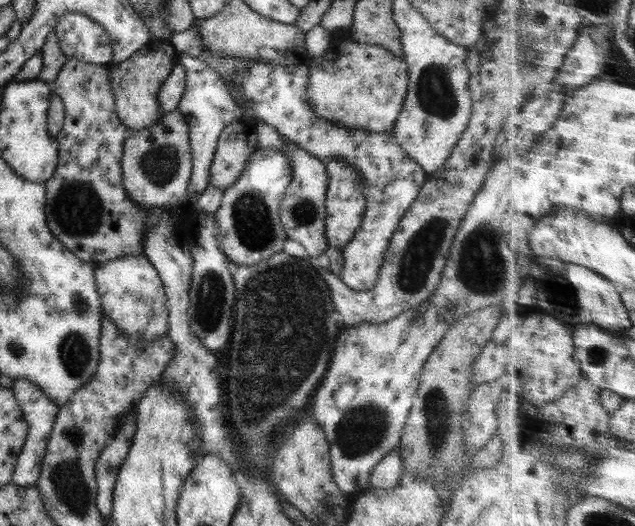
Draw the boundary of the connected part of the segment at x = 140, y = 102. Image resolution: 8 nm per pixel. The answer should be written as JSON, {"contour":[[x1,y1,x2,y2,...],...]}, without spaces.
{"contour":[[150,39,150,41,137,50,129,59,113,63,109,62,109,78,111,78,111,88,113,88,113,98,115,98,116,109,119,120,129,128,129,130,143,130,159,121,163,114,159,112,157,104,157,93,161,85,177,64,179,58,178,51,173,47,170,39]]}

